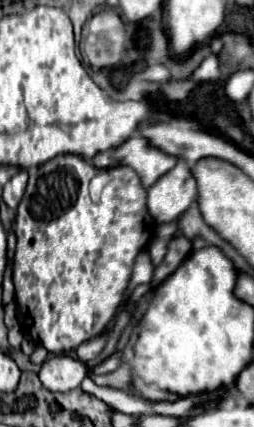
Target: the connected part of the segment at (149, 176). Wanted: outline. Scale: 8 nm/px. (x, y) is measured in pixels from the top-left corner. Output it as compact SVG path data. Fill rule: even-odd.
M133 136L117 148L97 152L91 158L91 162L93 162L93 166L97 164L97 168L111 168L111 166L119 166L119 164L131 166L139 174L143 188L149 188L151 184L155 184L155 180L159 180L165 172L169 172L177 160L173 156L167 156L165 152L149 146L149 142L145 138Z

